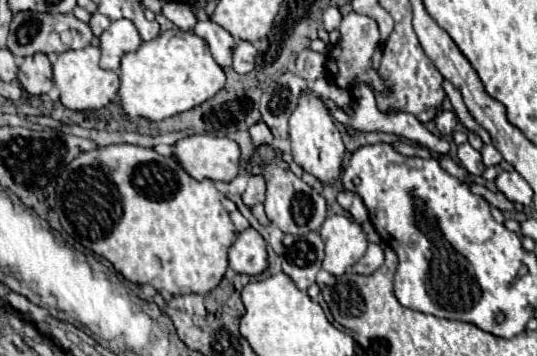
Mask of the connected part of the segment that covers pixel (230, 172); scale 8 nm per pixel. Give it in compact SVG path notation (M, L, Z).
M190 135L176 143L178 163L198 181L234 181L240 169L240 147L228 137Z

